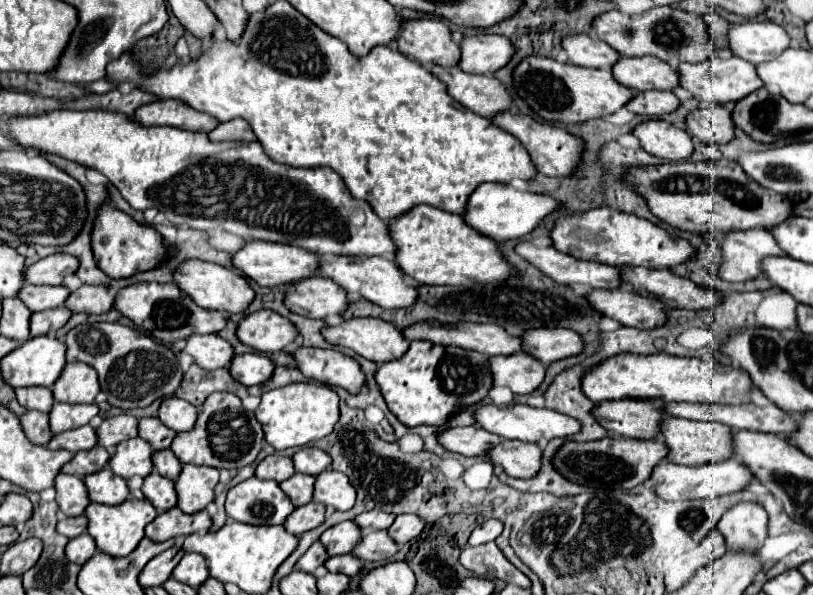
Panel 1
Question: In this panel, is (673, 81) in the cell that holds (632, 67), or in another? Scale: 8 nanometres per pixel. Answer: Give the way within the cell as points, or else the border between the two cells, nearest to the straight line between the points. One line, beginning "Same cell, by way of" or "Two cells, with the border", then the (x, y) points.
Same cell, by way of (652, 69)

